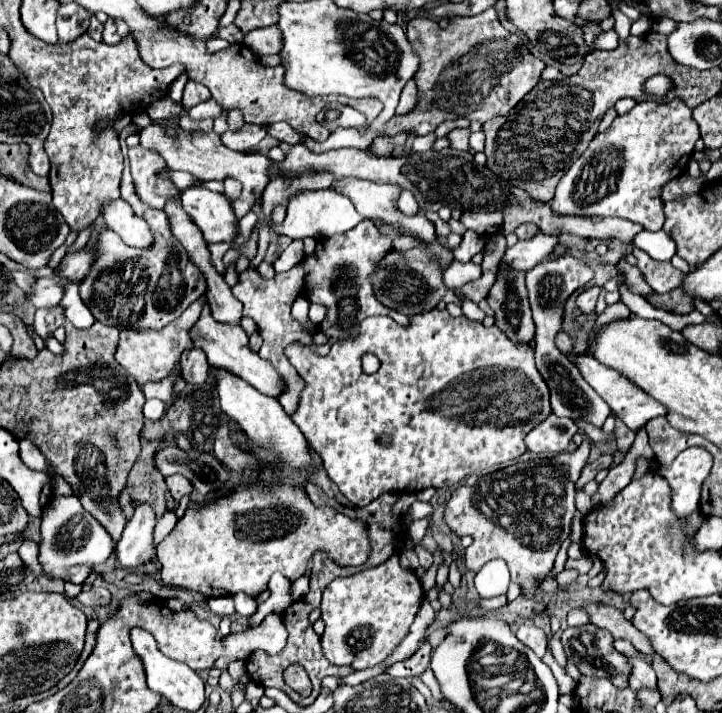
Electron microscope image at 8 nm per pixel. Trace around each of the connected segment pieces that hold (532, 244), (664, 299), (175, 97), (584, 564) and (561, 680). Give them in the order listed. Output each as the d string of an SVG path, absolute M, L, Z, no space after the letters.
M539 230L533 238L519 240L513 248L507 248L503 260L511 262L511 266L515 266L517 270L527 272L533 266L537 266L543 258L549 258L557 242L559 242L559 234L545 234Z
M675 288L667 294L653 294L653 296L649 296L649 302L657 308L665 308L675 314L687 314L693 310L691 302L687 302L687 298L683 298L683 294L679 294L679 288Z
M184 72L169 87L168 95L174 102L181 102L183 91L188 79L187 73Z
M585 556L585 558L581 558L581 560L567 560L567 564L565 564L565 568L575 568L579 574L587 574L589 570L591 570L591 566L593 566L593 562L591 562L591 558L589 556Z
M550 650L543 656L543 662L553 670L553 676L557 678L557 684L559 684L559 694L561 694L561 696L565 696L565 694L567 694L567 696L573 696L577 682L555 662L555 658L553 658Z

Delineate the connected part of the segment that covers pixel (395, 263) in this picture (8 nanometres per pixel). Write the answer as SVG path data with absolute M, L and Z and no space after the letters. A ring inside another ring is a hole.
M437 242L429 244L427 248L413 248L413 250L407 250L407 252L389 250L379 260L379 264L375 266L375 272L369 276L369 280L371 280L371 286L373 286L375 298L383 306L393 308L393 310L397 310L401 314L407 314L407 316L415 316L415 314L433 310L443 300L445 292L449 290L443 282L443 272L447 270L449 264L451 264L451 250L443 248ZM427 250L435 252L439 258L431 260L427 256Z

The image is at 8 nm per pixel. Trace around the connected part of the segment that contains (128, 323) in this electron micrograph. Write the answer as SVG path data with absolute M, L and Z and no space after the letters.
M133 125L123 129L119 138L121 151L124 156L123 178L121 178L121 198L131 205L149 226L155 236L155 242L151 248L129 248L121 240L115 240L115 234L109 230L101 230L93 250L95 250L95 262L89 270L89 274L79 282L79 294L85 306L91 310L97 322L115 326L119 330L161 330L171 320L179 318L183 310L193 304L197 298L205 294L205 282L199 270L189 262L187 252L179 242L175 242L167 216L161 210L153 210L149 206L143 206L136 194L131 182L131 170L128 158L127 135L139 132Z

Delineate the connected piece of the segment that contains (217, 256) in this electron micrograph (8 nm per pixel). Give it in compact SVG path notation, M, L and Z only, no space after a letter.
M209 246L209 250L211 250L211 258L213 258L213 264L215 264L215 268L219 270L219 274L225 272L225 266L223 266L221 258L223 258L223 254L225 254L229 248L231 248L231 246Z

